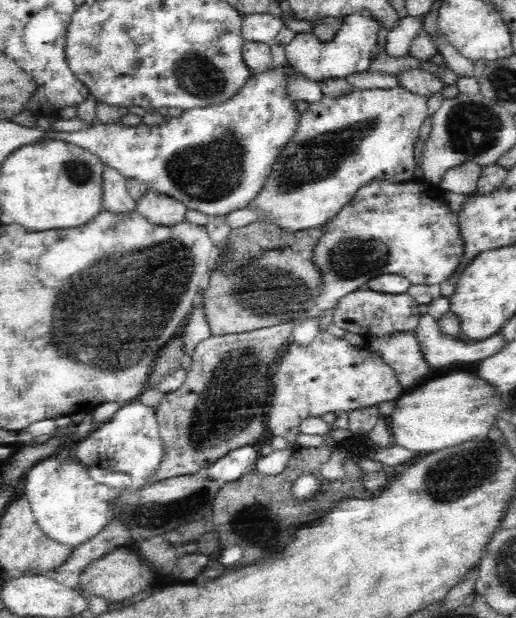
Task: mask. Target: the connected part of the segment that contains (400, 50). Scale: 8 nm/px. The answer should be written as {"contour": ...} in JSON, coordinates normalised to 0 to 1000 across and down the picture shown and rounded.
{"contour":[[[798,26],[779,29],[775,39],[767,40],[750,57],[746,86],[764,94],[791,91],[795,71],[812,57],[824,28],[814,31],[800,31]]]}

